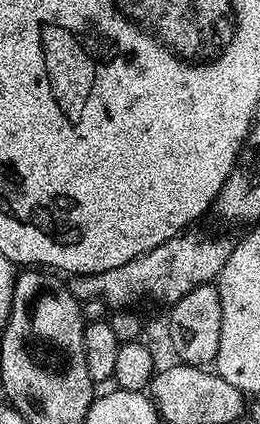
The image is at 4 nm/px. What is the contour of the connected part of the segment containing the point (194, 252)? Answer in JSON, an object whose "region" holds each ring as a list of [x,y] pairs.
{"region":[[[189,230],[155,246],[155,250],[147,250],[143,254],[131,258],[131,262],[123,262],[123,266],[115,266],[115,270],[103,270],[99,274],[90,276],[73,276],[68,281],[68,286],[76,300],[101,299],[113,310],[128,309],[136,300],[145,300],[148,296],[153,300],[162,300],[165,306],[172,306],[197,287],[212,285],[220,276],[233,245],[234,241],[228,240],[225,236],[196,236],[193,230]]]}

